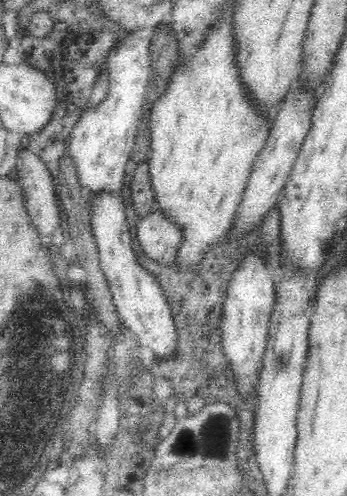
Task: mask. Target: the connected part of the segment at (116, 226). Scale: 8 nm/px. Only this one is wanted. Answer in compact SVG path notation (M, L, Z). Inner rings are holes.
M103 193L99 198L91 198L91 222L93 225L100 266L106 275L113 301L123 325L139 343L154 352L155 358L168 358L178 350L178 328L174 315L164 297L159 279L150 274L144 265L138 263L136 251L132 247L128 220L122 197Z

